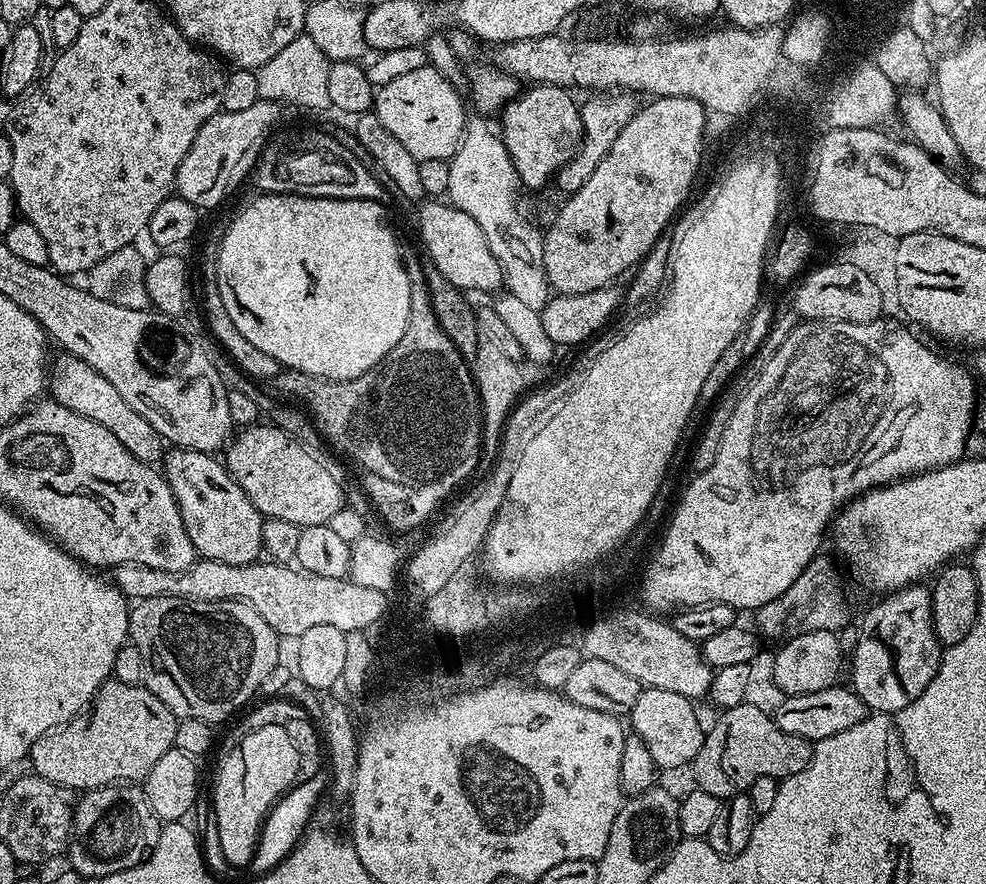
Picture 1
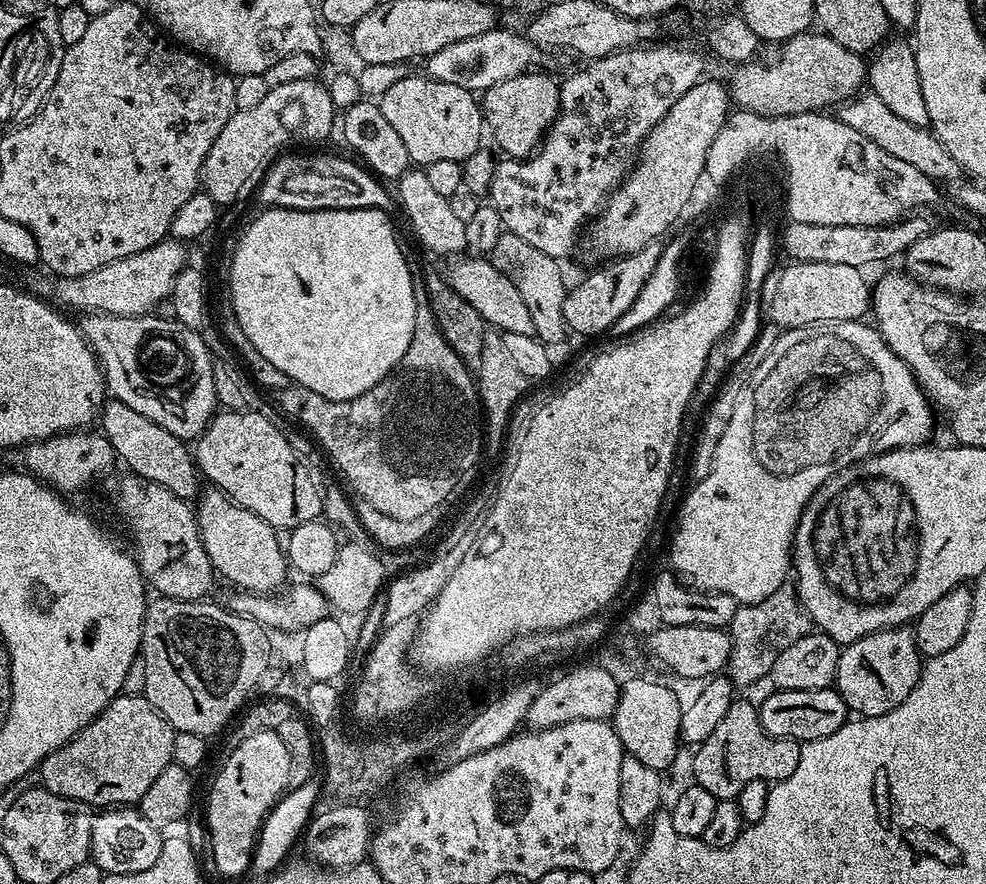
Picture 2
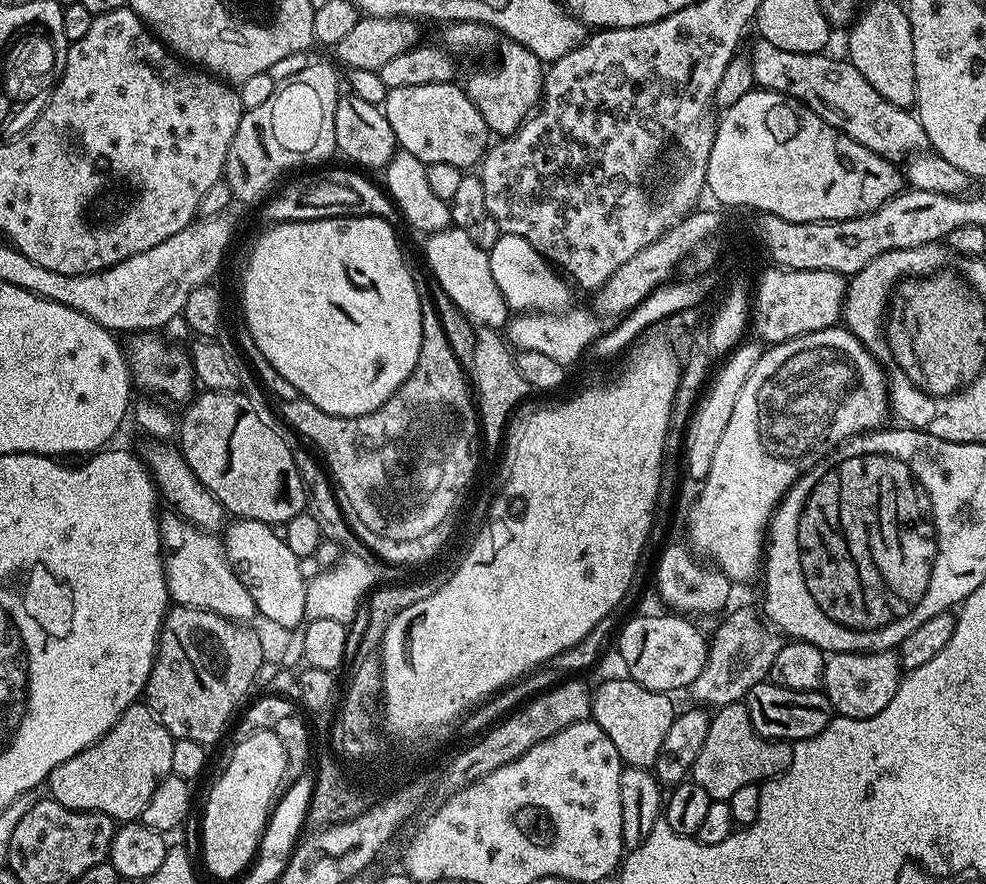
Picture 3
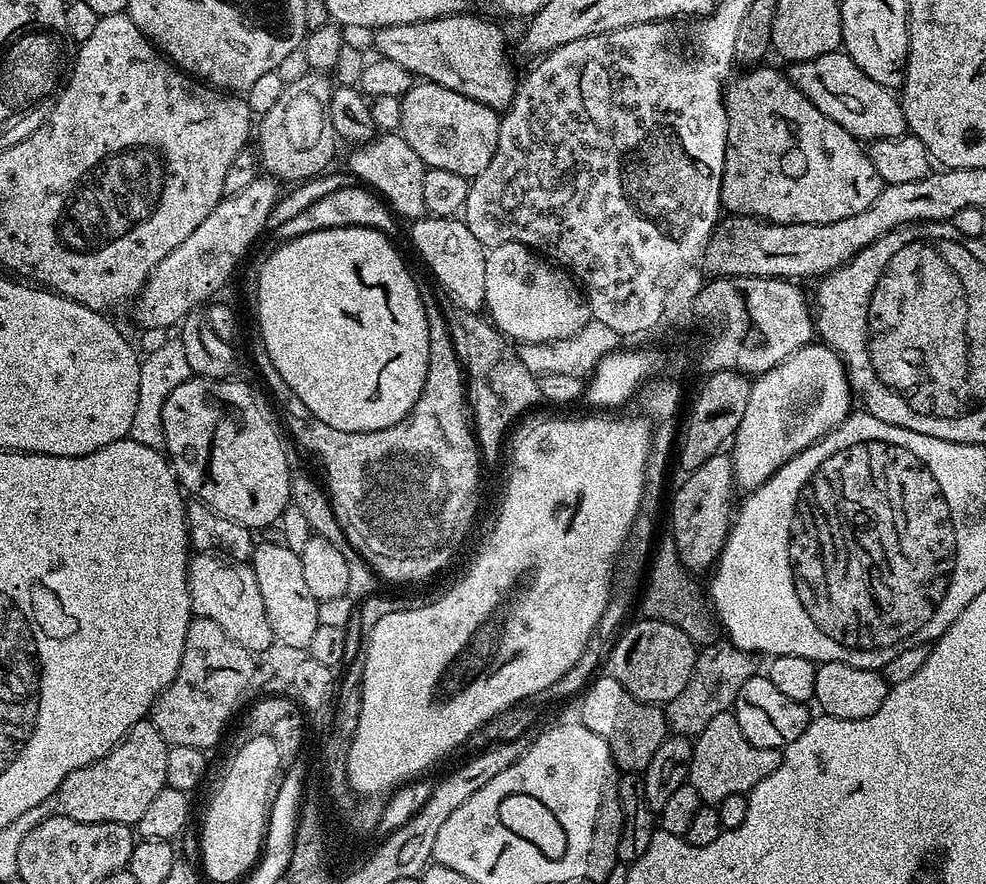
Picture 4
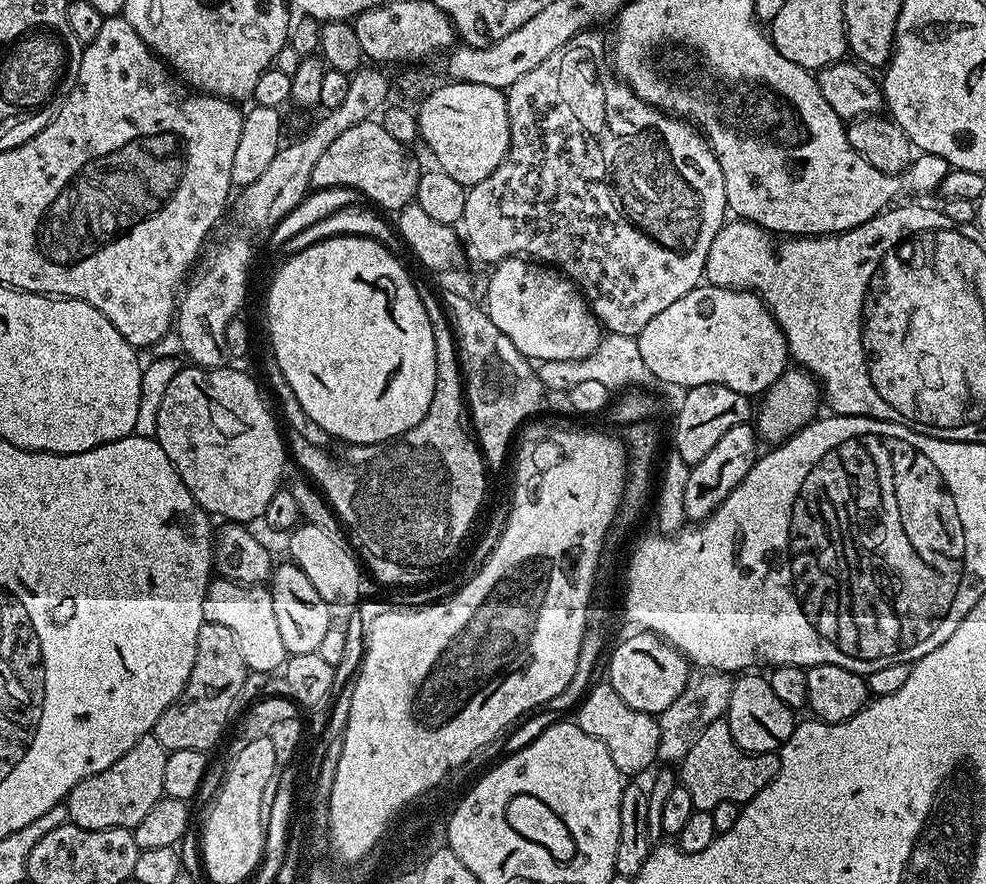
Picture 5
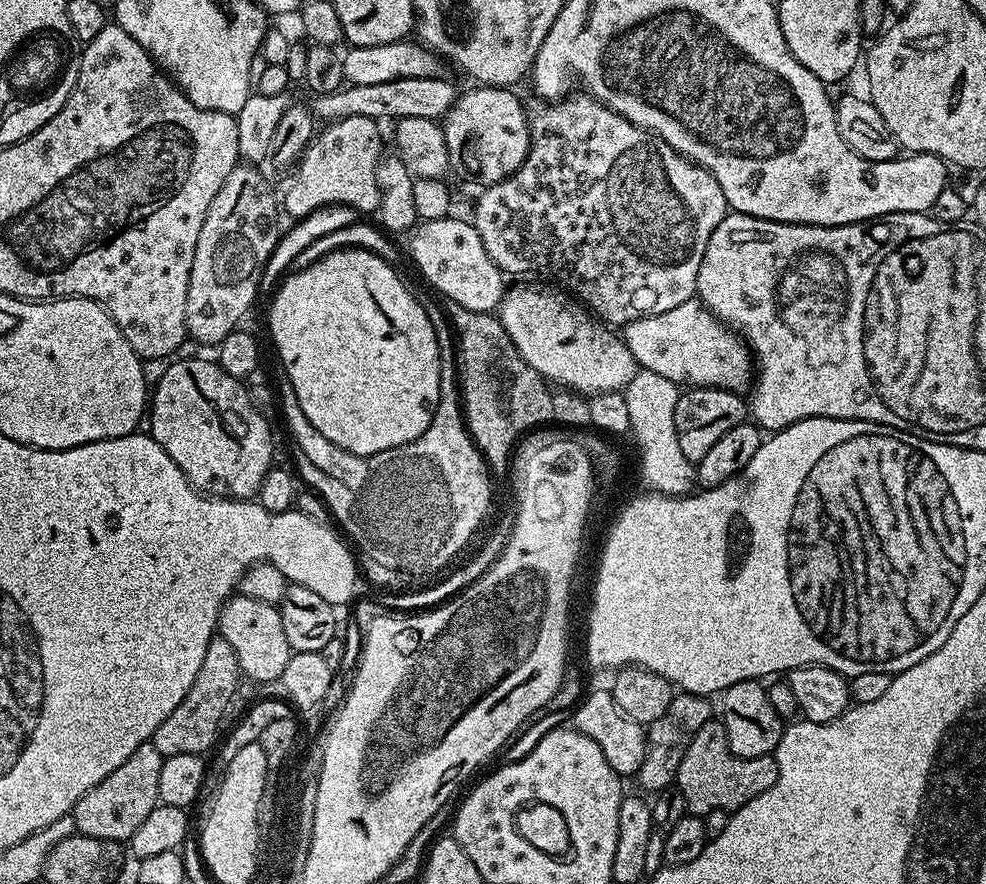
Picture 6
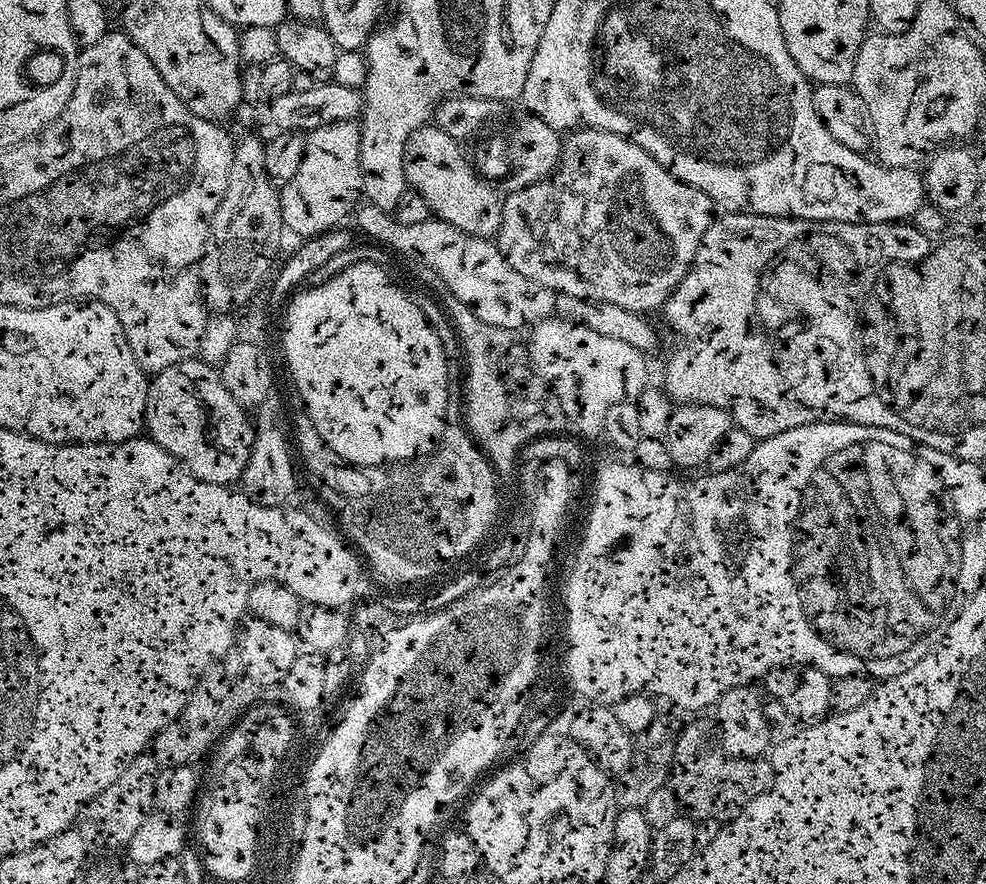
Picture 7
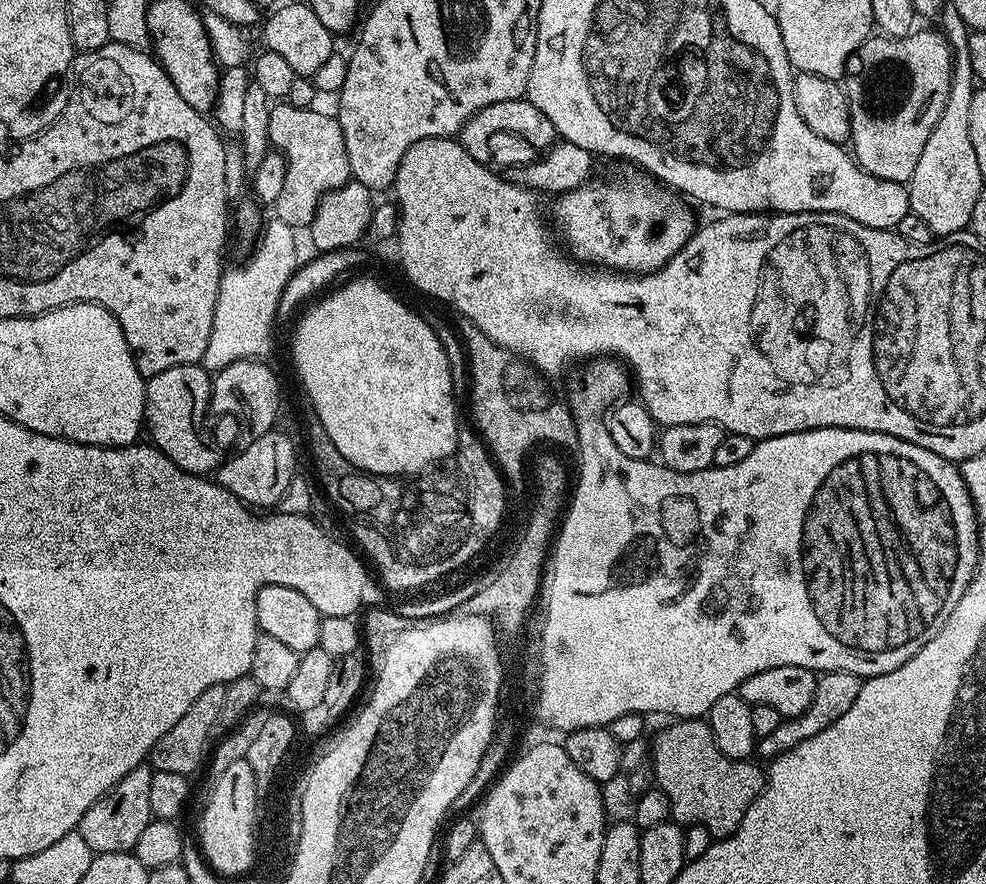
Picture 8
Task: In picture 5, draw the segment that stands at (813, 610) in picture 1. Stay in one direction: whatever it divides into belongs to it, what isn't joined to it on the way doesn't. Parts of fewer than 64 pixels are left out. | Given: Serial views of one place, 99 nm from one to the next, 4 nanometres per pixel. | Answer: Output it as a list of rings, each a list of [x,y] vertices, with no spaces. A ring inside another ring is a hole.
[[[704,670],[696,675],[689,679],[682,694],[678,694],[678,698],[674,698],[672,705],[665,712],[659,713],[658,757],[661,761],[679,762],[683,760],[684,755],[690,750],[690,746],[694,746],[694,742],[700,737],[700,731],[706,726],[710,726],[710,722],[721,719],[727,713],[734,683],[733,677],[727,672],[715,670]]]

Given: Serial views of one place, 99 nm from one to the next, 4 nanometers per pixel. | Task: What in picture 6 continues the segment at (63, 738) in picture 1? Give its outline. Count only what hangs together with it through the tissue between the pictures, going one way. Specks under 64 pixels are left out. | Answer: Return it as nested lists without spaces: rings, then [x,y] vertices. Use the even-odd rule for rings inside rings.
[[[150,742],[138,746],[138,750],[134,750],[134,754],[130,754],[130,758],[126,758],[126,762],[114,770],[114,774],[106,774],[98,786],[86,790],[70,813],[76,823],[77,833],[103,840],[131,841],[134,830],[142,826],[146,814],[150,814],[150,810],[160,803],[158,778],[162,775],[164,758]]]

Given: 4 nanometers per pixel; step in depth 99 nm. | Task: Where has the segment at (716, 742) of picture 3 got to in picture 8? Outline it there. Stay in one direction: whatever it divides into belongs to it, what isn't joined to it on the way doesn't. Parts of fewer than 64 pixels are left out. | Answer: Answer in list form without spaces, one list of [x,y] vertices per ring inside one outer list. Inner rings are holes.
[[[680,718],[669,728],[664,728],[650,744],[652,754],[652,775],[655,787],[663,790],[666,798],[670,798],[671,819],[681,826],[697,824],[706,826],[713,838],[723,838],[738,830],[738,822],[750,810],[754,798],[766,787],[766,772],[763,767],[752,764],[751,759],[735,760],[722,750],[714,742],[714,734],[710,726],[700,718]]]

